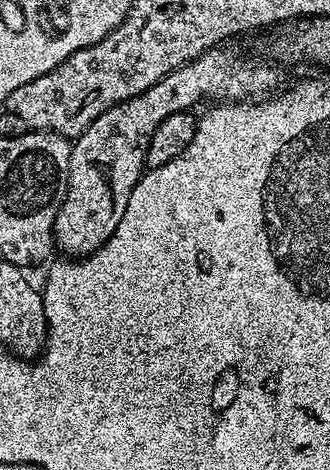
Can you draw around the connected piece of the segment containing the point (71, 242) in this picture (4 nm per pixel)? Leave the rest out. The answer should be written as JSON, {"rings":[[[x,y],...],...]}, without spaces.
{"rings":[[[217,46],[162,77],[158,83],[150,86],[150,90],[131,96],[128,100],[110,106],[110,110],[98,114],[98,118],[90,122],[87,130],[71,141],[68,188],[59,201],[60,209],[52,227],[55,247],[59,251],[61,248],[68,256],[76,256],[75,258],[83,258],[99,250],[111,238],[114,230],[118,230],[118,222],[122,222],[122,214],[126,214],[126,202],[130,202],[132,188],[146,171],[144,152],[148,148],[148,138],[154,134],[157,126],[166,118],[170,118],[170,114],[195,109],[194,106],[199,100],[244,102],[249,98],[267,97],[276,84],[276,72],[271,68],[273,65],[268,64],[259,64],[256,60],[235,56],[228,46]]]}

